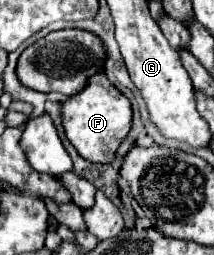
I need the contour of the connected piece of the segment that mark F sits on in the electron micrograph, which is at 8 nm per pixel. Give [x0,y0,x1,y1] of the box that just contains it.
[62,72,132,162]

